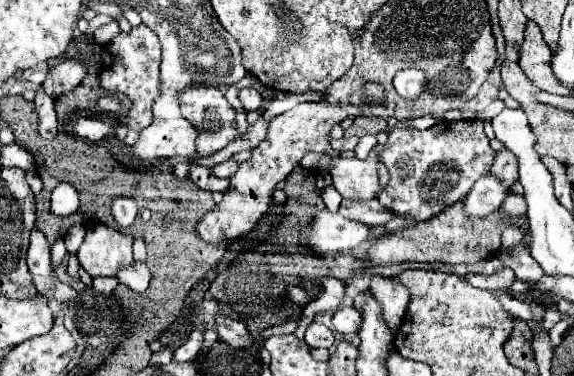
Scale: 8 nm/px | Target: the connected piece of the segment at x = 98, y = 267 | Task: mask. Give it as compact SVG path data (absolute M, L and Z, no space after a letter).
M106 224L88 228L82 246L78 248L78 260L82 268L92 276L116 276L122 268L134 264L130 234L122 234Z

